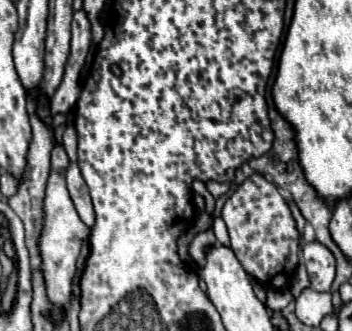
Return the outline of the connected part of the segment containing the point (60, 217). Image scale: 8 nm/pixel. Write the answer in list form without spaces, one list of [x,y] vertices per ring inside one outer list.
[[[60,171],[50,173],[48,185],[46,185],[44,211],[46,211],[44,229],[42,229],[42,237],[38,243],[40,253],[42,253],[42,271],[44,271],[50,301],[54,305],[54,313],[60,313],[66,309],[66,305],[70,301],[72,277],[74,277],[74,269],[76,269],[76,259],[82,249],[82,241],[88,239],[88,235],[90,235],[90,227],[86,227],[82,223],[82,219],[78,217],[78,213],[74,209],[74,203],[68,195],[68,189],[66,189],[64,173],[60,173]]]

